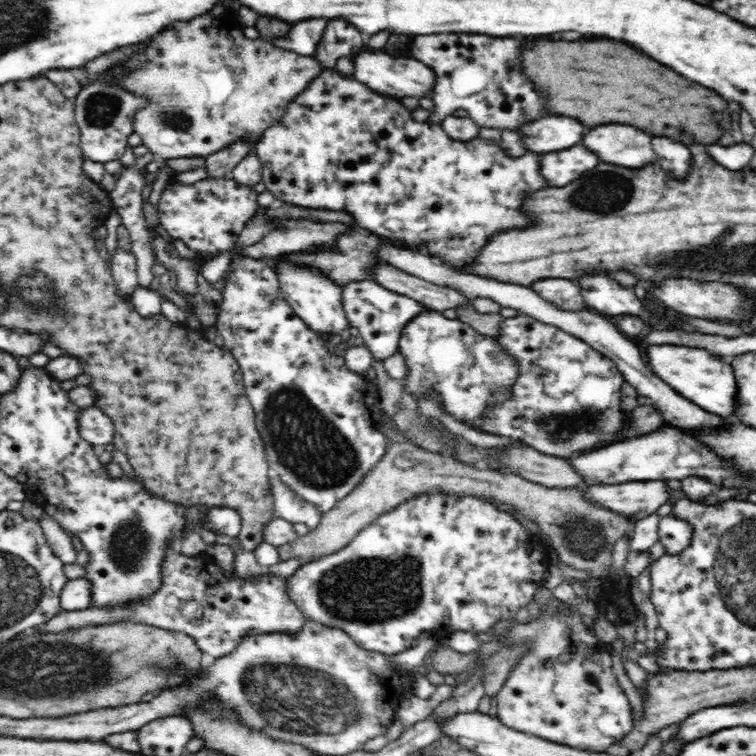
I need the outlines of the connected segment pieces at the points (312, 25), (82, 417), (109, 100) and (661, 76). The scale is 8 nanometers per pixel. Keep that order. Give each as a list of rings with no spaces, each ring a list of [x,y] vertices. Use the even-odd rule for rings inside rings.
[[[320,18],[294,22],[290,26],[290,33],[285,38],[265,42],[300,56],[314,57],[326,31],[326,26],[327,21],[320,20]]]
[[[86,407],[78,412],[78,433],[100,450],[114,440],[114,423],[98,407]]]
[[[102,72],[95,77],[92,83],[81,86],[81,92],[75,98],[75,121],[79,126],[81,141],[79,147],[83,150],[83,156],[94,162],[106,163],[122,157],[128,148],[128,136],[134,132],[132,122],[134,114],[140,111],[149,102],[147,96],[137,96],[120,85],[110,85],[106,83],[106,72]]]
[[[542,36],[520,52],[520,65],[529,81],[542,90],[541,96],[550,112],[578,118],[584,126],[626,122],[650,130],[652,136],[668,137],[686,146],[693,143],[706,146],[721,137],[724,128],[720,117],[728,115],[727,102],[715,90],[682,77],[648,54],[614,40],[568,42]]]

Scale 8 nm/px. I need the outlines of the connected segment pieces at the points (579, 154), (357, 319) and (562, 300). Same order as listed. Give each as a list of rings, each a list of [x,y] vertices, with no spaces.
[[[574,146],[570,150],[557,150],[552,154],[541,154],[540,175],[550,187],[563,187],[577,180],[588,170],[600,165],[598,158],[584,146]]]
[[[366,279],[350,282],[343,287],[342,304],[350,326],[358,328],[373,358],[381,361],[390,358],[398,351],[402,328],[418,314],[430,310],[420,301],[388,290],[376,281]]]
[[[544,278],[530,286],[532,290],[556,306],[568,311],[582,311],[587,308],[577,282],[565,278]]]

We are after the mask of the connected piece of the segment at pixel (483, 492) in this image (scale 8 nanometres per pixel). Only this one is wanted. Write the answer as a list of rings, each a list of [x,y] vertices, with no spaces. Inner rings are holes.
[[[393,425],[385,434],[386,452],[382,458],[362,477],[360,484],[347,494],[341,501],[333,506],[332,510],[320,515],[319,526],[316,530],[310,530],[306,536],[298,535],[294,542],[288,542],[284,546],[276,547],[279,559],[287,561],[292,558],[310,561],[318,560],[322,556],[334,554],[337,550],[347,546],[358,536],[358,532],[366,529],[374,523],[376,518],[382,514],[394,510],[398,505],[406,502],[409,498],[422,493],[448,493],[458,495],[474,495],[476,497],[494,497],[497,502],[512,505],[520,513],[526,516],[530,521],[534,521],[540,527],[539,536],[543,538],[544,543],[550,550],[556,552],[559,556],[559,562],[564,563],[574,569],[587,570],[592,573],[592,577],[601,580],[607,580],[609,575],[608,568],[612,564],[612,550],[618,539],[623,538],[625,532],[629,530],[632,524],[628,518],[612,510],[596,506],[592,500],[583,497],[581,487],[572,488],[550,488],[541,484],[530,482],[525,478],[515,475],[512,472],[502,472],[479,466],[474,466],[460,462],[448,454],[433,453],[422,449],[411,443],[402,434],[402,431]]]

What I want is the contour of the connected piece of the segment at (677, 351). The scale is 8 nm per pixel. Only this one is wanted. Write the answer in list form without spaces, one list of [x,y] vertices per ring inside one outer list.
[[[674,344],[649,345],[646,356],[651,371],[684,398],[722,417],[735,414],[737,384],[729,360],[724,360],[706,349]]]

